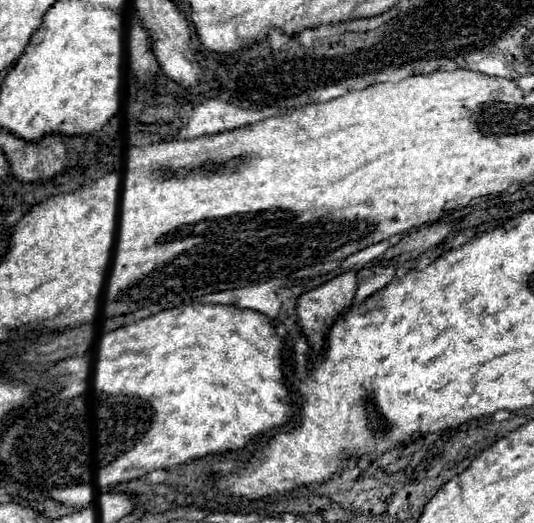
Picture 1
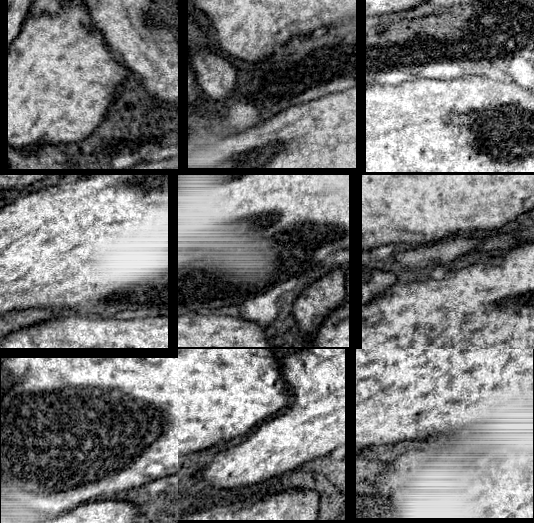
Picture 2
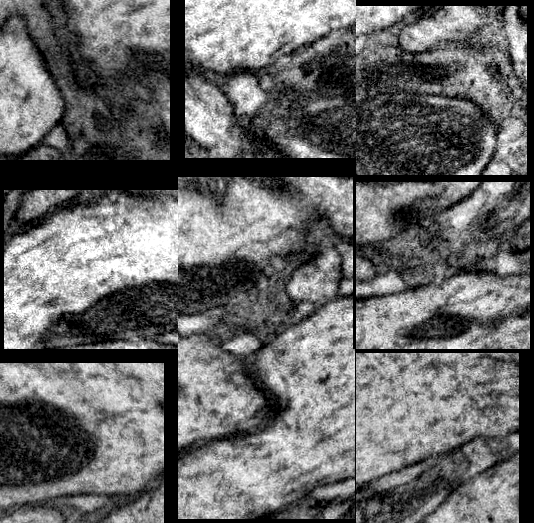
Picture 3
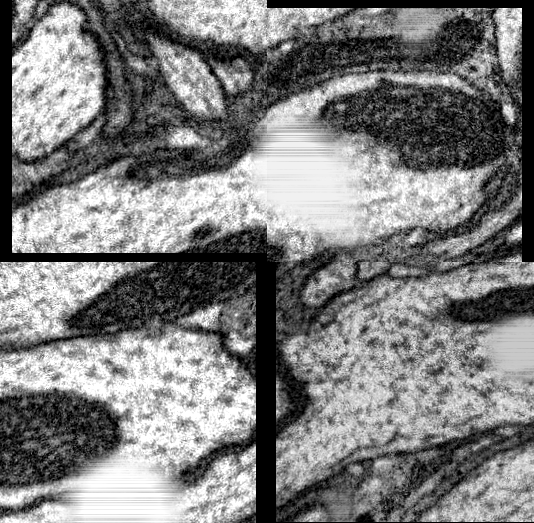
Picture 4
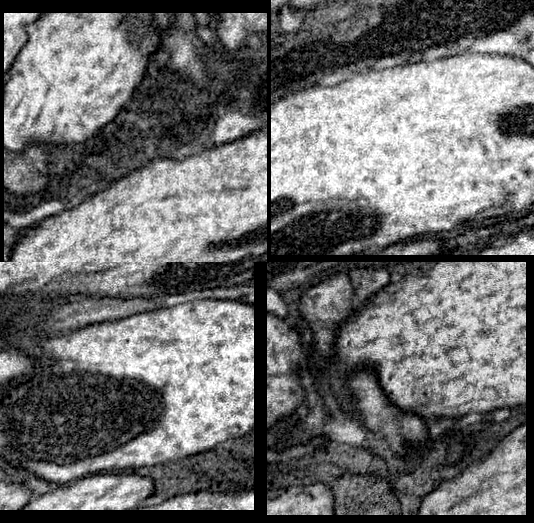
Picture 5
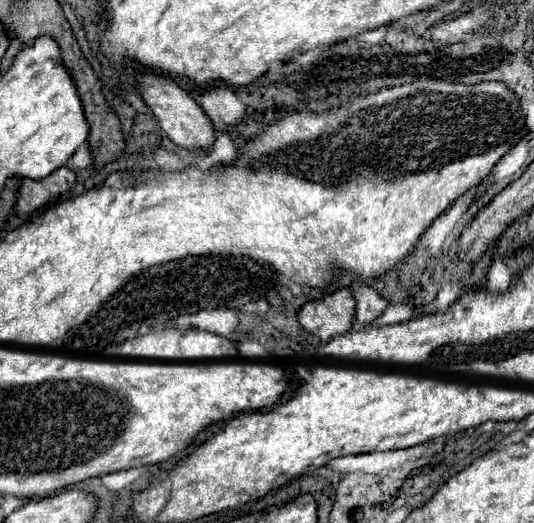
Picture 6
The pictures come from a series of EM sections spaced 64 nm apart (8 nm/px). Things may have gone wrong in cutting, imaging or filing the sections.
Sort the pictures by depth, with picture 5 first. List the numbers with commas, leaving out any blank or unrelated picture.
5, 1, 2, 4, 6, 3

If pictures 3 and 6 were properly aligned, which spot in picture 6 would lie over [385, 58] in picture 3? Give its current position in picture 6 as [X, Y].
[407, 52]

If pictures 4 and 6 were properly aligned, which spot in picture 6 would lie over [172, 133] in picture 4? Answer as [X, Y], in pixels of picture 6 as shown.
[153, 150]

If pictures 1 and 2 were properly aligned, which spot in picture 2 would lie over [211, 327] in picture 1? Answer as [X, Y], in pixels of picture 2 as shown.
[226, 338]

